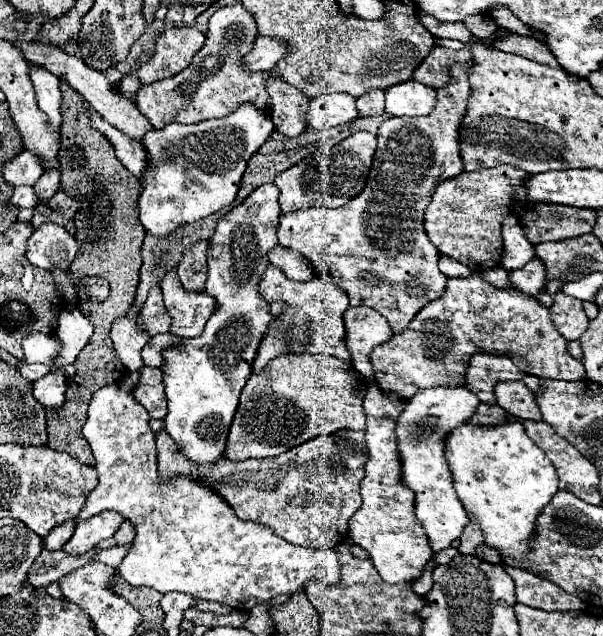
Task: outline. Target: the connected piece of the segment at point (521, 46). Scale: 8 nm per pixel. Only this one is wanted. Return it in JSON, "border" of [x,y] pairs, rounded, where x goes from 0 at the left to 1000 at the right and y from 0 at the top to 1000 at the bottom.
{"border":[[[846,52],[839,55],[836,61],[823,61],[816,64],[816,74],[826,77],[826,80],[836,80],[836,83],[852,83],[852,86],[866,86],[872,93],[882,93],[889,99],[902,99],[909,105],[922,105],[922,108],[932,108],[922,93],[915,93],[915,83],[909,80],[905,68],[896,68],[882,58],[869,58],[869,55],[856,55],[856,52]]]}

